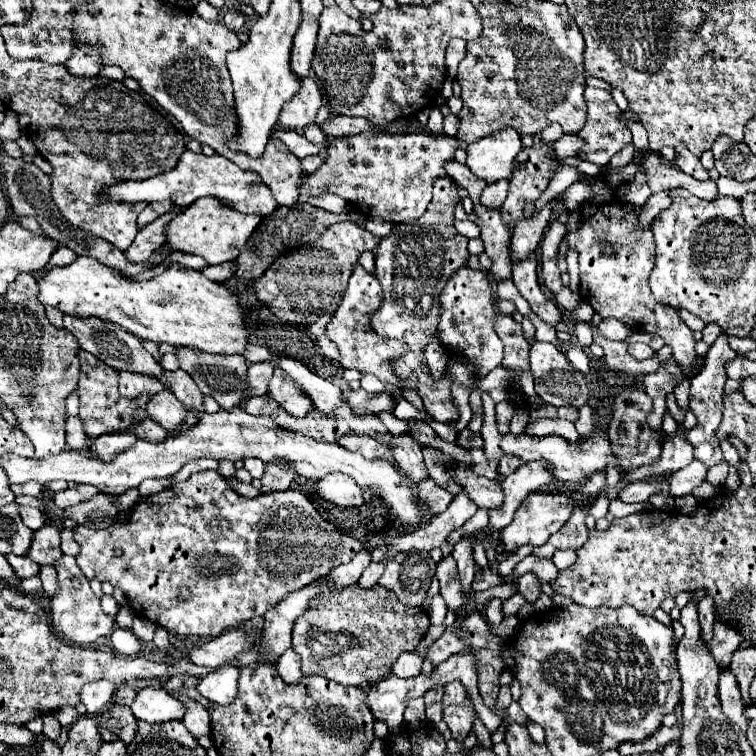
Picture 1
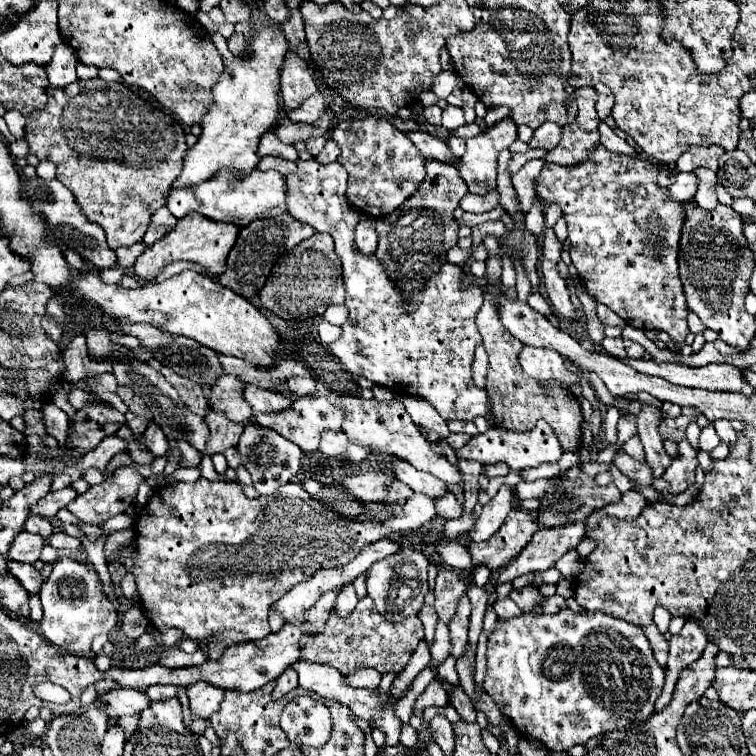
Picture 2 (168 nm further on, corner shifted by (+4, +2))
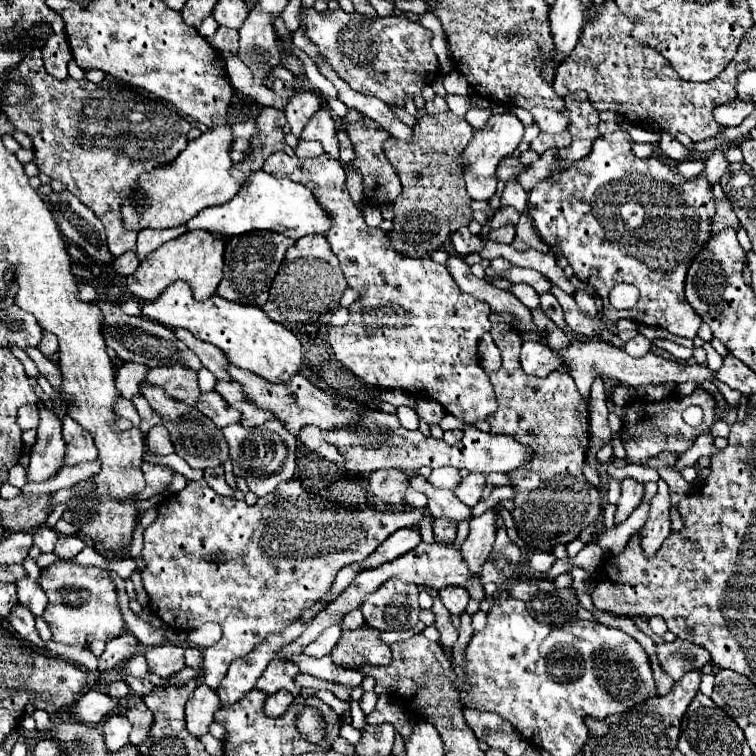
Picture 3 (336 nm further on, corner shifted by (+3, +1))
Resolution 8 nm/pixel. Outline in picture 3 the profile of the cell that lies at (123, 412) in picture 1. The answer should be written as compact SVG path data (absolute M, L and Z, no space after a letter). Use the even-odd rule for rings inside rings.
M64 418L64 440L66 440L66 454L64 454L64 464L74 466L80 462L94 462L98 456L98 450L90 438L90 432L78 426L78 422Z

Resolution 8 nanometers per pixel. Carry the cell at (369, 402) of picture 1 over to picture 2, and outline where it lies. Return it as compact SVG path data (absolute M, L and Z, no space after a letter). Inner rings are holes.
M317 397L317 399L299 399L293 402L291 409L269 414L253 415L251 417L257 425L263 425L269 429L285 435L293 443L297 443L303 451L313 451L321 443L321 435L325 431L341 431L341 425L345 421L345 411L337 405L333 405L327 397Z

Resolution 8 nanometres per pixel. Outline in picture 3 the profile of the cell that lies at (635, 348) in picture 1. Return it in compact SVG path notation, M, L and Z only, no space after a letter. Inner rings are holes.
M638 334L636 338L632 338L632 340L628 340L628 342L624 344L624 350L626 350L630 356L634 356L634 358L646 356L646 354L650 352L650 348L652 348L652 342L650 342L648 338L644 338L642 334Z

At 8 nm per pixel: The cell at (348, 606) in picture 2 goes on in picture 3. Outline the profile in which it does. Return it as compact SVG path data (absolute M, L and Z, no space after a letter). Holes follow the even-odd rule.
M342 622L330 626L324 634L320 634L318 640L314 640L314 642L308 644L308 646L304 646L304 648L302 648L302 654L314 656L314 658L322 658L322 656L330 654L332 648L336 646L338 638L340 638L340 624L342 624Z

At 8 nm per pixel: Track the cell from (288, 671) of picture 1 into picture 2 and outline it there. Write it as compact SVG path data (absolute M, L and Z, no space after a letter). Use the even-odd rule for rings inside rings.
M289 667L277 677L277 687L273 689L273 697L281 699L283 695L287 695L295 687L297 687L297 673L293 671L293 667Z

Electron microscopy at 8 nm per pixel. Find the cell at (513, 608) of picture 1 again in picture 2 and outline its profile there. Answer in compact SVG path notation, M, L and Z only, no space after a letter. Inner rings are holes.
M523 587L521 591L511 591L509 597L517 603L517 607L521 611L531 611L537 603L543 601L543 597L539 595L539 591L533 589L533 587Z

